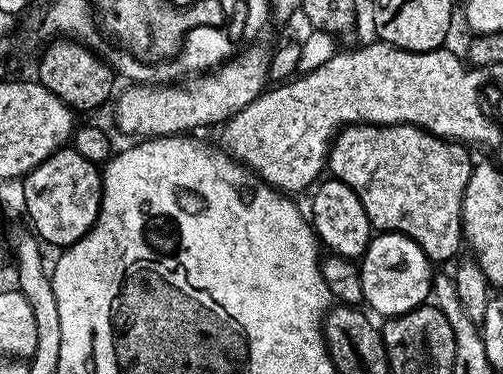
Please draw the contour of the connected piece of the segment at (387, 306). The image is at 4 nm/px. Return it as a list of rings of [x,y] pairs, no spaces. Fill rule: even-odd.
[[[377,233],[369,242],[358,265],[362,276],[364,302],[373,315],[395,316],[416,310],[425,305],[433,293],[433,267],[418,243],[410,240],[405,234]]]

